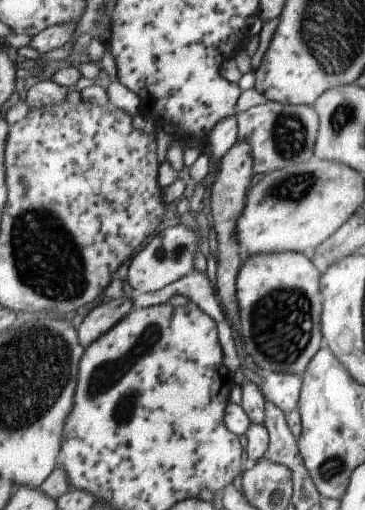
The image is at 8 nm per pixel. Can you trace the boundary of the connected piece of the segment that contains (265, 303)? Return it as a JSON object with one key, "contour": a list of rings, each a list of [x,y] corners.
{"contour":[[[275,252],[273,254],[257,254],[254,256],[249,256],[244,261],[244,264],[240,268],[236,279],[238,304],[240,309],[241,325],[242,325],[242,335],[244,341],[244,347],[247,354],[252,355],[253,359],[259,364],[265,374],[270,374],[271,372],[287,372],[296,373],[302,375],[305,373],[305,369],[310,365],[310,361],[317,355],[318,351],[324,346],[322,339],[322,309],[323,309],[323,296],[322,296],[322,273],[319,269],[309,261],[305,255],[301,252]]]}

